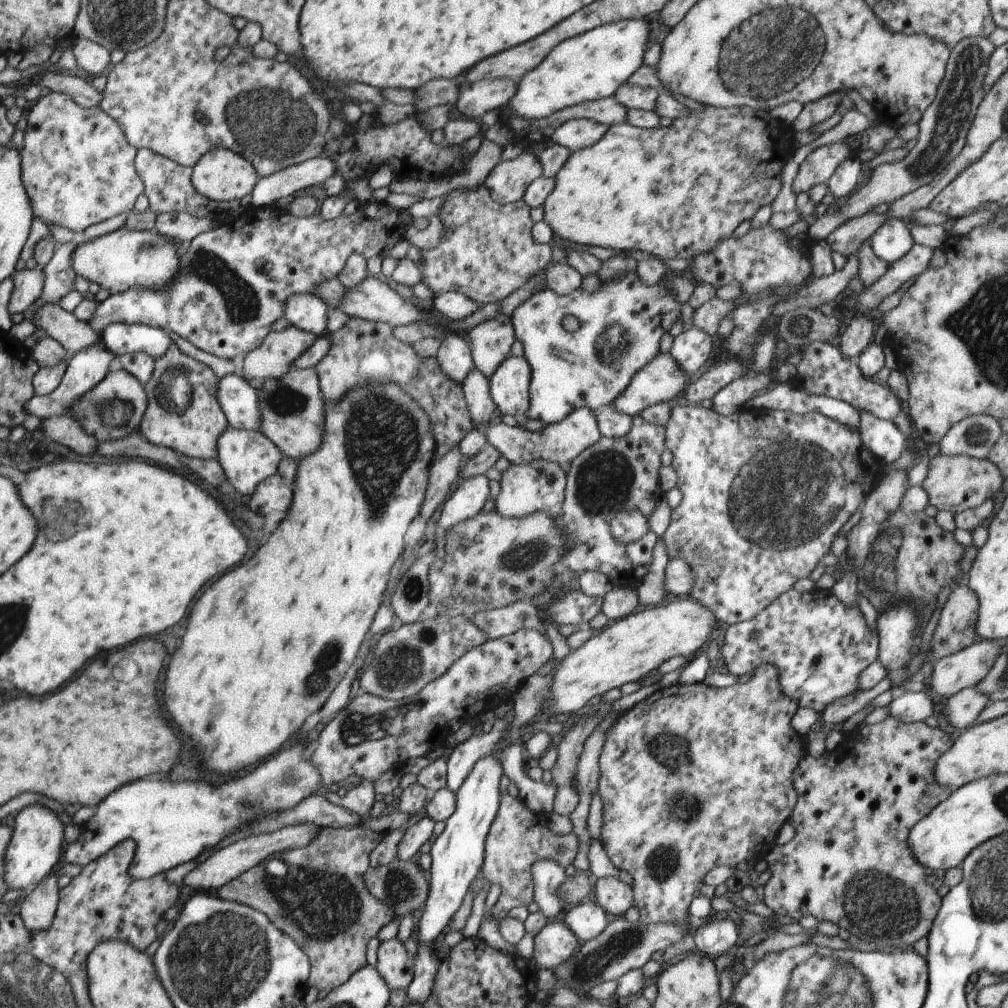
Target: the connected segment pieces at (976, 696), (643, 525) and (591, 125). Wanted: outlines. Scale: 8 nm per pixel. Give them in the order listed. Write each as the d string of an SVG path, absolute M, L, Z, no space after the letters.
M977 686L964 688L948 699L944 716L948 724L963 731L970 724L976 723L976 718L989 702L990 698L980 692Z
M630 508L626 512L618 512L611 520L610 530L616 542L620 544L632 544L640 540L648 531L648 518L636 508Z
M574 119L565 122L552 134L551 140L556 145L567 148L570 152L583 149L598 142L606 134L608 126L592 119Z

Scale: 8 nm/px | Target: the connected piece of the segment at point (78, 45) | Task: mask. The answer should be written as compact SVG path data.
M74 40L73 54L77 64L76 72L80 74L94 74L94 77L98 77L106 74L104 70L110 66L110 52L93 40Z

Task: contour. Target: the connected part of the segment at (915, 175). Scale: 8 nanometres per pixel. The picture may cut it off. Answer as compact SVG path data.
M976 36L960 40L951 49L948 64L946 64L946 74L940 82L936 98L924 111L918 123L917 144L900 162L878 165L871 172L868 183L854 190L854 194L850 194L834 214L827 212L816 218L816 222L808 227L807 233L811 238L816 241L826 240L831 232L840 228L842 224L846 224L848 220L860 218L880 204L891 205L896 200L900 200L904 195L934 180L936 175L946 168L946 164L960 154L961 148L966 144L968 130L970 126L973 126L977 108L985 96L983 82L994 49L994 44L988 38Z

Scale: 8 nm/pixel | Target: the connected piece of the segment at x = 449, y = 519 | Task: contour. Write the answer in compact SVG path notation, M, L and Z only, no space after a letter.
M485 475L466 478L447 497L437 526L444 532L450 532L454 526L481 512L489 496L490 479Z

